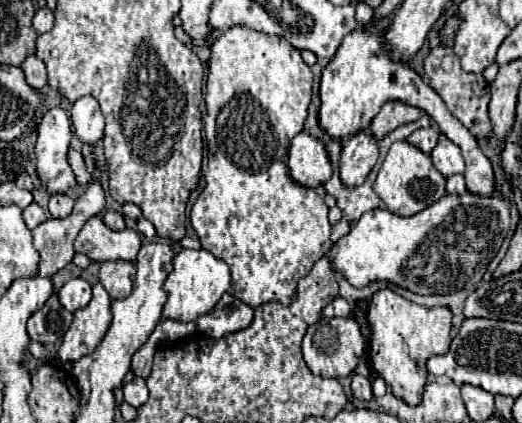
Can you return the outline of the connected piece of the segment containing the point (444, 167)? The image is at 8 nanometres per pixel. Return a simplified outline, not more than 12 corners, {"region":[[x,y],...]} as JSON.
{"region":[[440,134],[432,164],[442,176],[462,174],[460,148]]}

